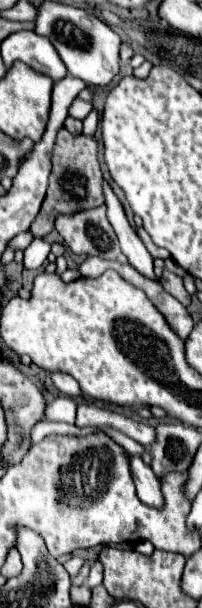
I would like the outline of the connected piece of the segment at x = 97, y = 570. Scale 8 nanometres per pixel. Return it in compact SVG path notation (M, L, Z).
M95 560L91 564L91 572L89 572L89 578L87 578L87 586L89 588L95 588L103 582L103 564L99 560Z

